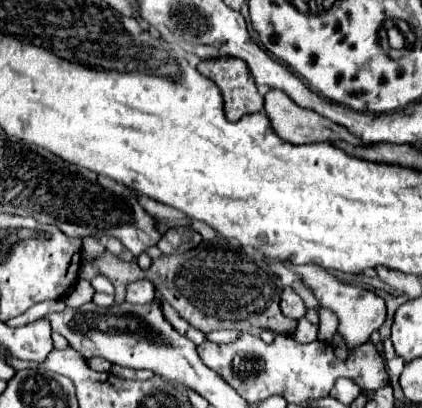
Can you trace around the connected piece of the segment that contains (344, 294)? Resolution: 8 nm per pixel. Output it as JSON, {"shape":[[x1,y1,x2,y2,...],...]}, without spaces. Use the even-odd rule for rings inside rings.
{"shape":[[285,261,283,265,291,271,297,269,297,273,303,277,303,283,323,303,323,307,337,313,337,317,339,317,339,335,343,337,343,341,347,345,347,351,353,351,355,347,365,345,369,341,369,335,383,325,385,315,387,315,387,307,385,307,385,301,379,295,375,295,373,291,367,291,359,285,347,285,341,279,337,279,335,275,331,275,329,271,325,271,323,267,317,267,317,265,297,265,295,267,289,261]]}

